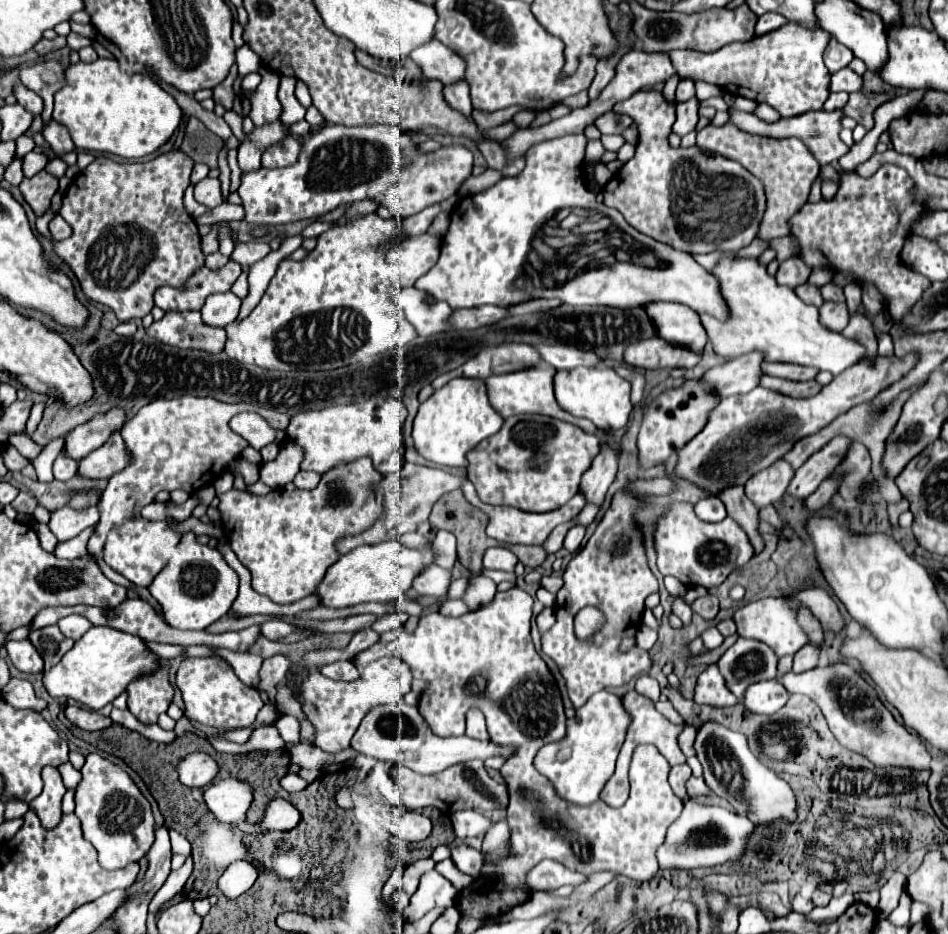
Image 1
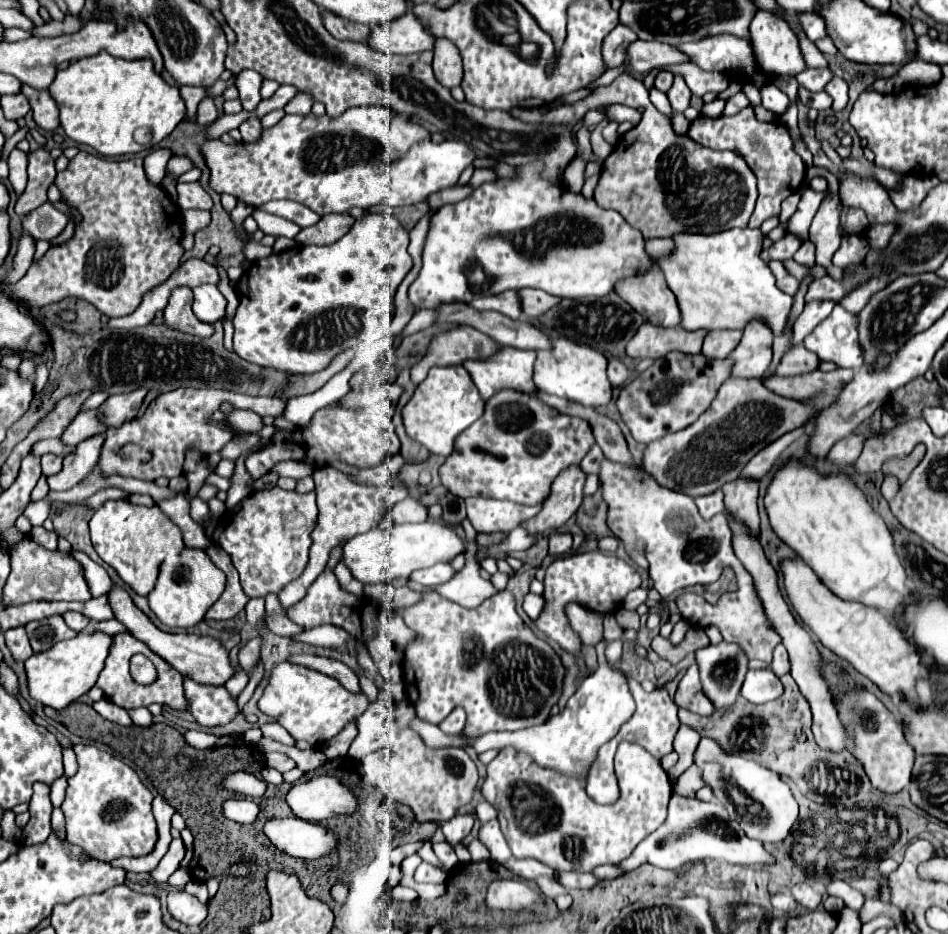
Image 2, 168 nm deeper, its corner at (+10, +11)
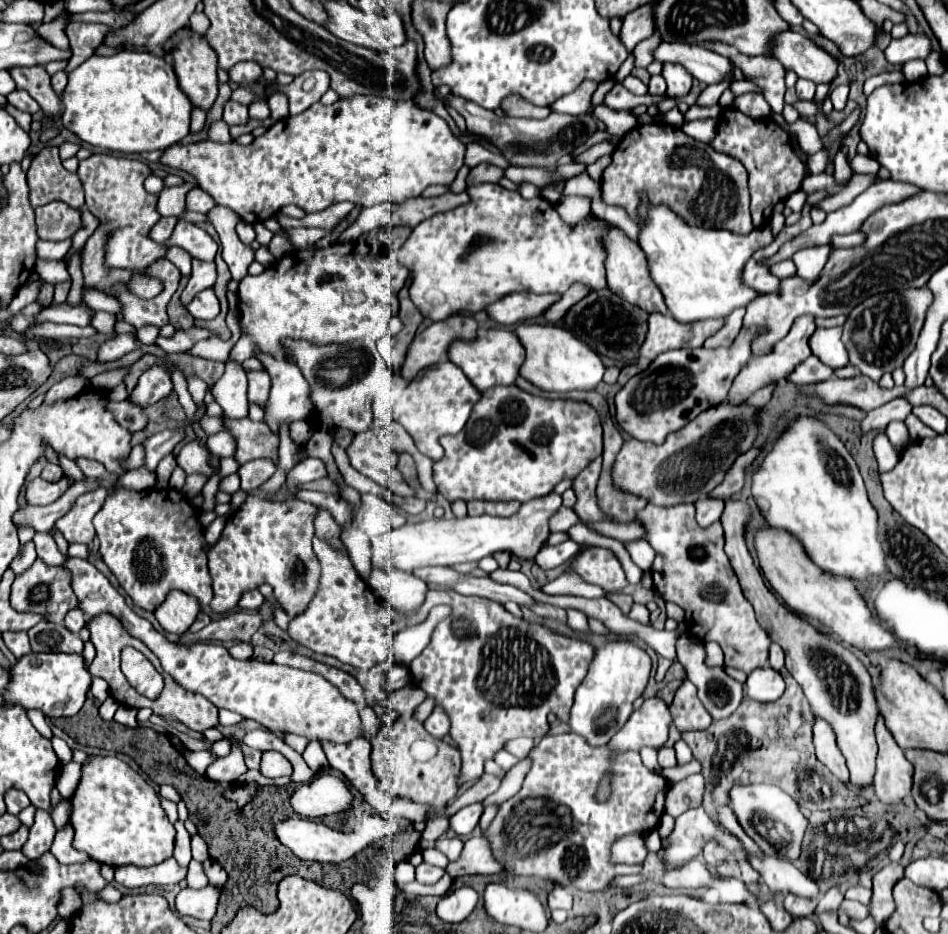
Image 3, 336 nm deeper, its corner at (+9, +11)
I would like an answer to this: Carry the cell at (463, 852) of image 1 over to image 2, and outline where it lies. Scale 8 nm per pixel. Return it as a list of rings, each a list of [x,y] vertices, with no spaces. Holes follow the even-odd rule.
[[[456,815],[456,817],[452,817],[450,821],[434,822],[439,827],[442,827],[444,837],[446,837],[446,841],[448,841],[452,847],[460,845],[460,843],[464,841],[464,837],[468,837],[468,833],[472,831],[472,825],[474,825],[472,817],[468,817],[468,815]]]

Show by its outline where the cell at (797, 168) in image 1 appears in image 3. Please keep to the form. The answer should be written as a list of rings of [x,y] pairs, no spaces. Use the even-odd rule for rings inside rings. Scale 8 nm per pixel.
[[[723,109],[717,125],[717,137],[713,149],[733,155],[739,159],[749,173],[749,195],[751,195],[751,217],[753,225],[767,225],[773,207],[785,201],[791,193],[801,189],[805,179],[805,165],[791,147],[791,137],[773,119],[751,119],[737,109]]]

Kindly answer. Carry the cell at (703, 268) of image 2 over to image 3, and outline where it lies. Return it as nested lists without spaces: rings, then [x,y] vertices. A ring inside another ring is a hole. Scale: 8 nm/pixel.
[[[643,191],[639,199],[639,245],[645,251],[649,275],[663,293],[669,313],[677,321],[693,323],[727,317],[733,309],[745,307],[759,295],[741,283],[741,267],[757,249],[773,241],[771,225],[757,227],[749,235],[733,235],[725,229],[689,225],[667,205],[651,205]]]

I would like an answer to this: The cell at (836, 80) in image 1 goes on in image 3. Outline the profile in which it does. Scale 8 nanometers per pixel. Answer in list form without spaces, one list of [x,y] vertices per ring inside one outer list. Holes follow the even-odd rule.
[[[799,79],[797,85],[795,85],[795,91],[797,91],[797,97],[799,99],[811,101],[813,95],[815,95],[815,83],[809,83],[807,79]]]

